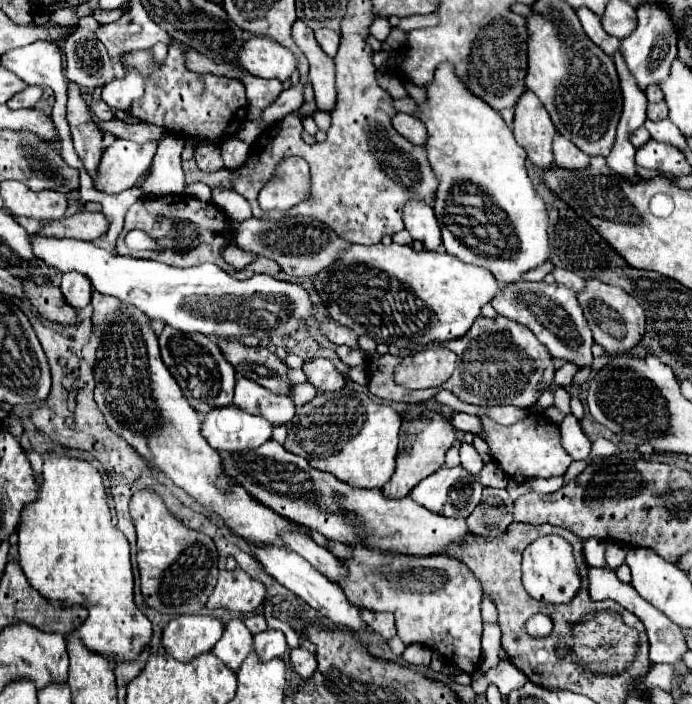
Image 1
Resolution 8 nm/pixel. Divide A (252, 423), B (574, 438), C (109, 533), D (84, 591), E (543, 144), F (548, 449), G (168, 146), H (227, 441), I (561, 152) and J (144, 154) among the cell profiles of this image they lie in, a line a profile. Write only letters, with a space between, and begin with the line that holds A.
A H
B
C D
E
F
G
I
J

